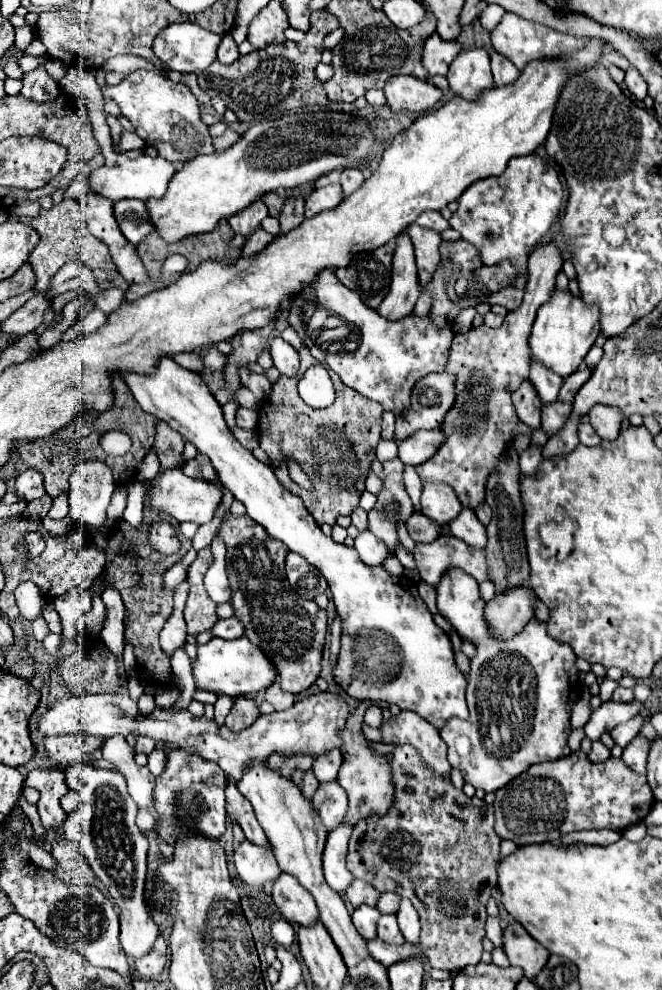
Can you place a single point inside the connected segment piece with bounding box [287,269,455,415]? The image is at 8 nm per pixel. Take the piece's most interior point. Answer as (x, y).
(382, 360)

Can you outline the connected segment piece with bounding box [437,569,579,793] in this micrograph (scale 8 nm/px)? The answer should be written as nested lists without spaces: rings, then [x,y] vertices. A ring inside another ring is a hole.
[[[451,569],[451,573],[447,573],[443,581],[439,581],[437,607],[439,613],[459,633],[459,637],[475,645],[475,655],[471,659],[467,683],[467,705],[471,715],[469,719],[451,717],[443,725],[443,729],[439,729],[441,739],[449,747],[449,763],[453,769],[461,771],[465,783],[471,783],[475,789],[483,789],[485,793],[495,793],[497,789],[505,787],[511,779],[525,773],[531,765],[555,761],[559,757],[569,755],[567,747],[567,737],[571,733],[569,719],[579,691],[573,649],[567,643],[559,643],[553,637],[549,637],[545,623],[537,619],[531,619],[531,623],[527,623],[525,629],[513,635],[511,639],[495,637],[485,621],[485,601],[479,593],[479,585],[471,575],[463,573],[461,569]]]

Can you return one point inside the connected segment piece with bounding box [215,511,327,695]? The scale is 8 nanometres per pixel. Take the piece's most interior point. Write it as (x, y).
(290, 631)

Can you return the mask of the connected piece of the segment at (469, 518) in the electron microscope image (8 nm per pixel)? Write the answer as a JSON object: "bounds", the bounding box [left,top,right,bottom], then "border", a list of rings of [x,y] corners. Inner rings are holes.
{"bounds":[449,507,487,547],"border":[[[463,507],[461,513],[449,523],[451,535],[459,537],[461,541],[467,541],[471,547],[485,547],[487,545],[487,533],[481,521],[475,517],[475,511],[469,507]]]}

